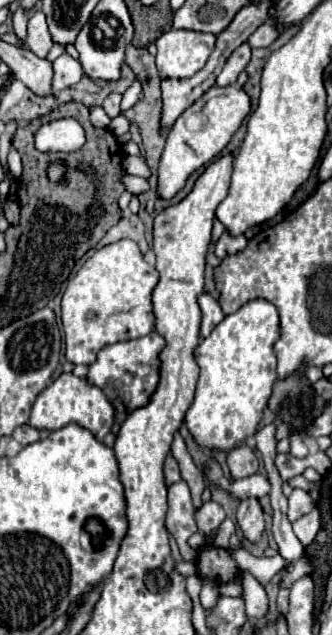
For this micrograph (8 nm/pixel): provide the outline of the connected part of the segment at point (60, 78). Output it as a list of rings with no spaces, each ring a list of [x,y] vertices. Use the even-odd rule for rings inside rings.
[[[63,52],[55,62],[53,62],[53,90],[59,92],[63,88],[69,88],[73,84],[77,84],[83,76],[83,68],[81,62],[75,60],[73,56],[69,56],[67,52]]]

